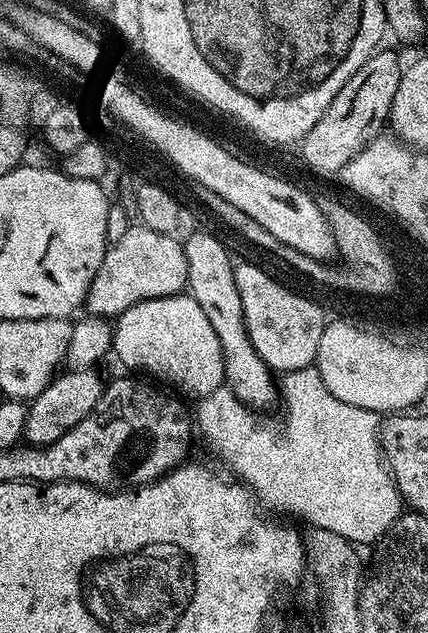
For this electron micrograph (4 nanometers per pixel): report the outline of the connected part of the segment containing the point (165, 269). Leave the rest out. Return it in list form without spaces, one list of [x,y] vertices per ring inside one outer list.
[[[132,224],[119,238],[109,245],[108,250],[104,253],[102,264],[88,289],[86,310],[89,315],[112,320],[140,301],[179,295],[187,285],[188,265],[186,264],[186,256],[184,255],[181,239],[171,234],[154,232],[150,228],[139,224]]]

